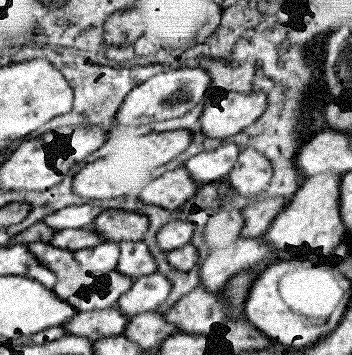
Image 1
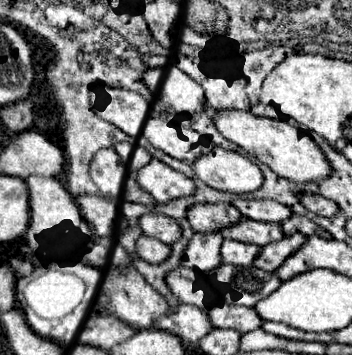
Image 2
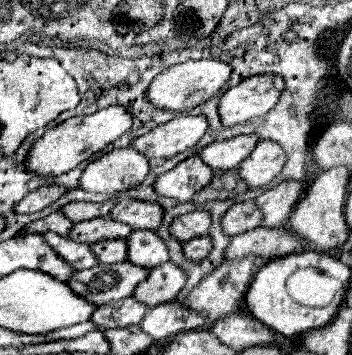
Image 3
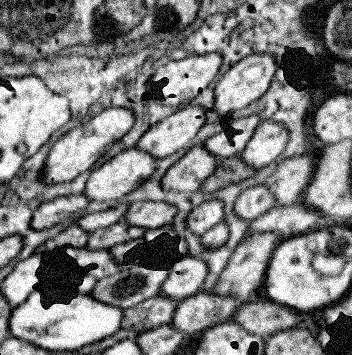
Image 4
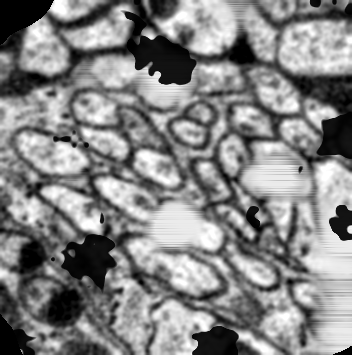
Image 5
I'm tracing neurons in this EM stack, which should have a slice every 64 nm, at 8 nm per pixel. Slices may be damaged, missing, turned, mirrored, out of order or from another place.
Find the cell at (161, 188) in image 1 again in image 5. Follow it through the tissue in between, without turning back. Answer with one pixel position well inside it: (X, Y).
(159, 166)

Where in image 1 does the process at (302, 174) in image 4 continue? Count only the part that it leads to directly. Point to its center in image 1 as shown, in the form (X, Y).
(257, 218)

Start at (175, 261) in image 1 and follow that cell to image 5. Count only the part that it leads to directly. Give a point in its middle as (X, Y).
(204, 113)

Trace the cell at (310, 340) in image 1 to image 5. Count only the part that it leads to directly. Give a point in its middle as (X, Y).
(193, 13)

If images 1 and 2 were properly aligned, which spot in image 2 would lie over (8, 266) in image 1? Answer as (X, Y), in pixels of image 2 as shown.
(333, 263)

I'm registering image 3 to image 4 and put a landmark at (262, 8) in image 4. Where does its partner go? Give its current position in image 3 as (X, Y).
(286, 23)

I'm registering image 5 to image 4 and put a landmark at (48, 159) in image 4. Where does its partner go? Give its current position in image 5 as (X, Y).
(216, 301)

